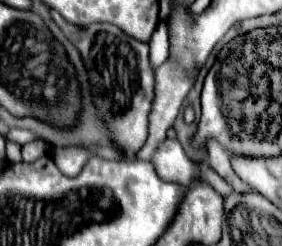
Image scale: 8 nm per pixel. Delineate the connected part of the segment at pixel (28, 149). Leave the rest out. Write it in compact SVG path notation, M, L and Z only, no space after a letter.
M34 140L34 142L28 142L22 146L22 158L24 162L34 162L38 160L40 156L44 156L48 150L48 144L44 144L42 140Z

